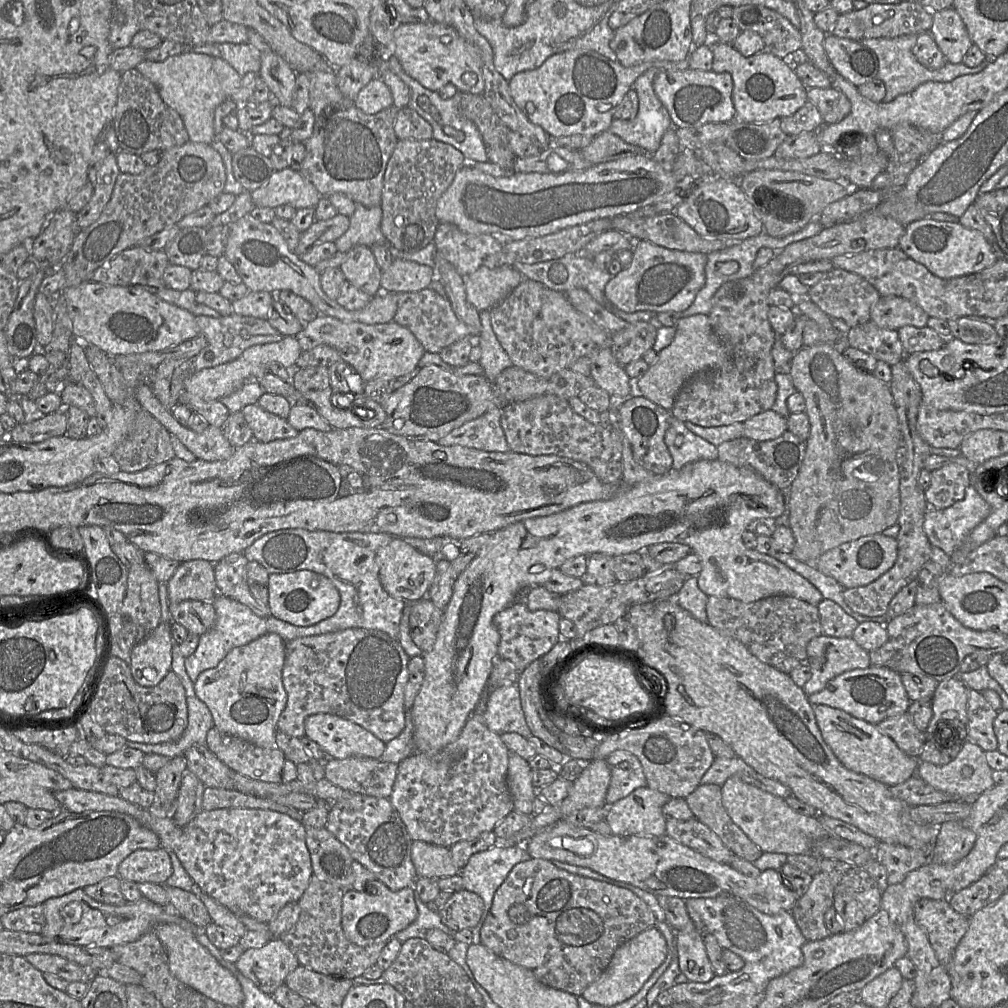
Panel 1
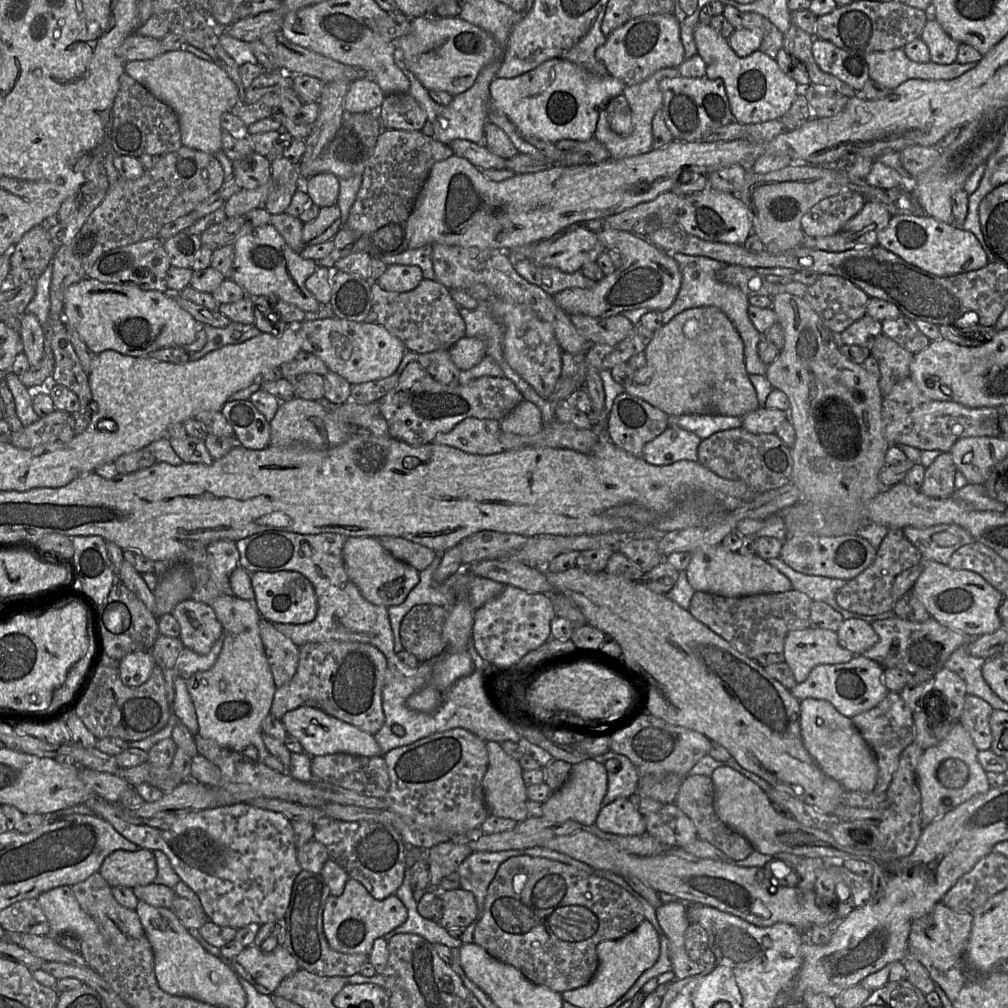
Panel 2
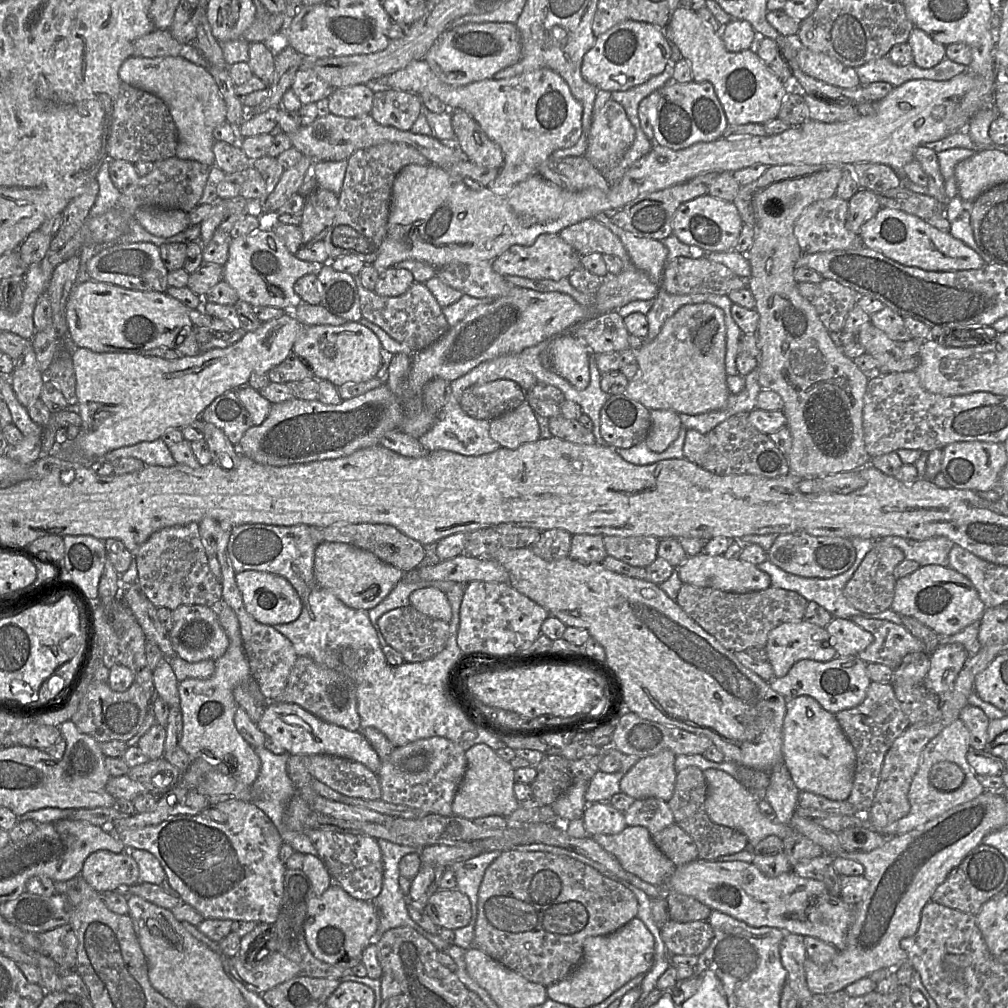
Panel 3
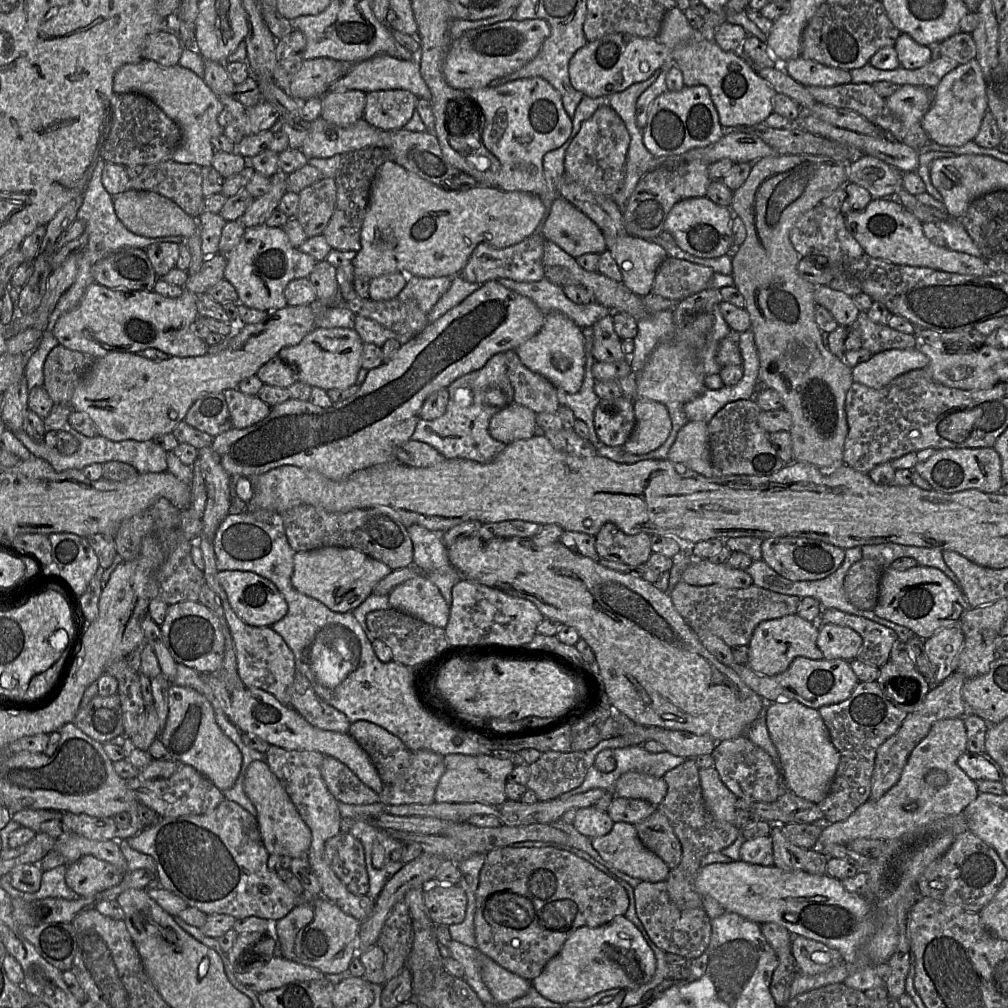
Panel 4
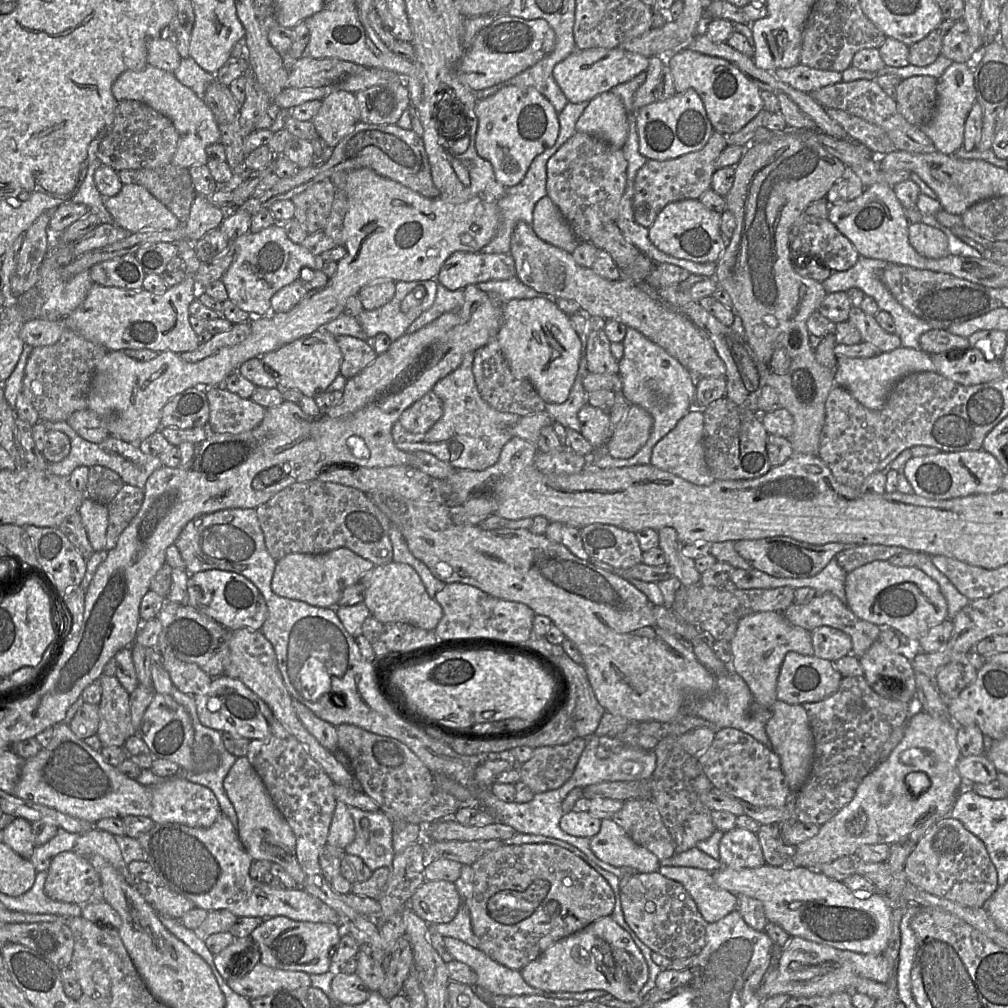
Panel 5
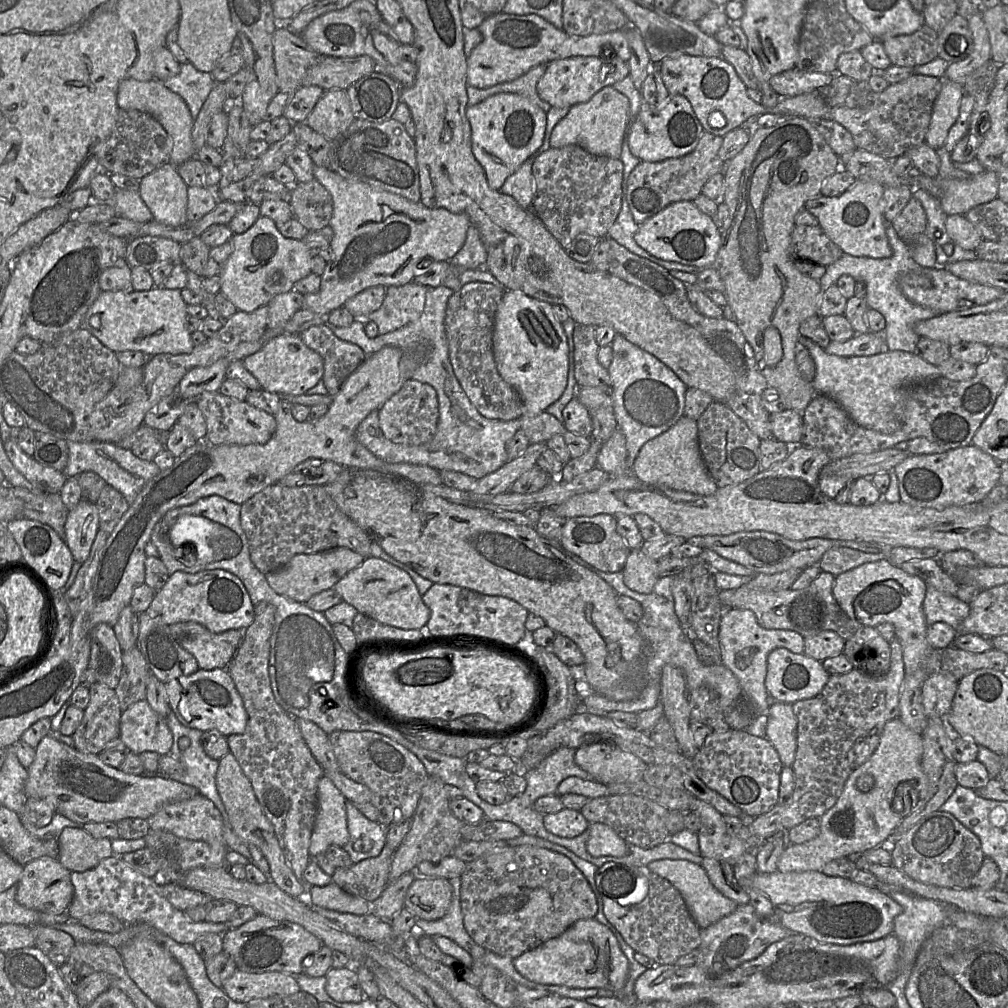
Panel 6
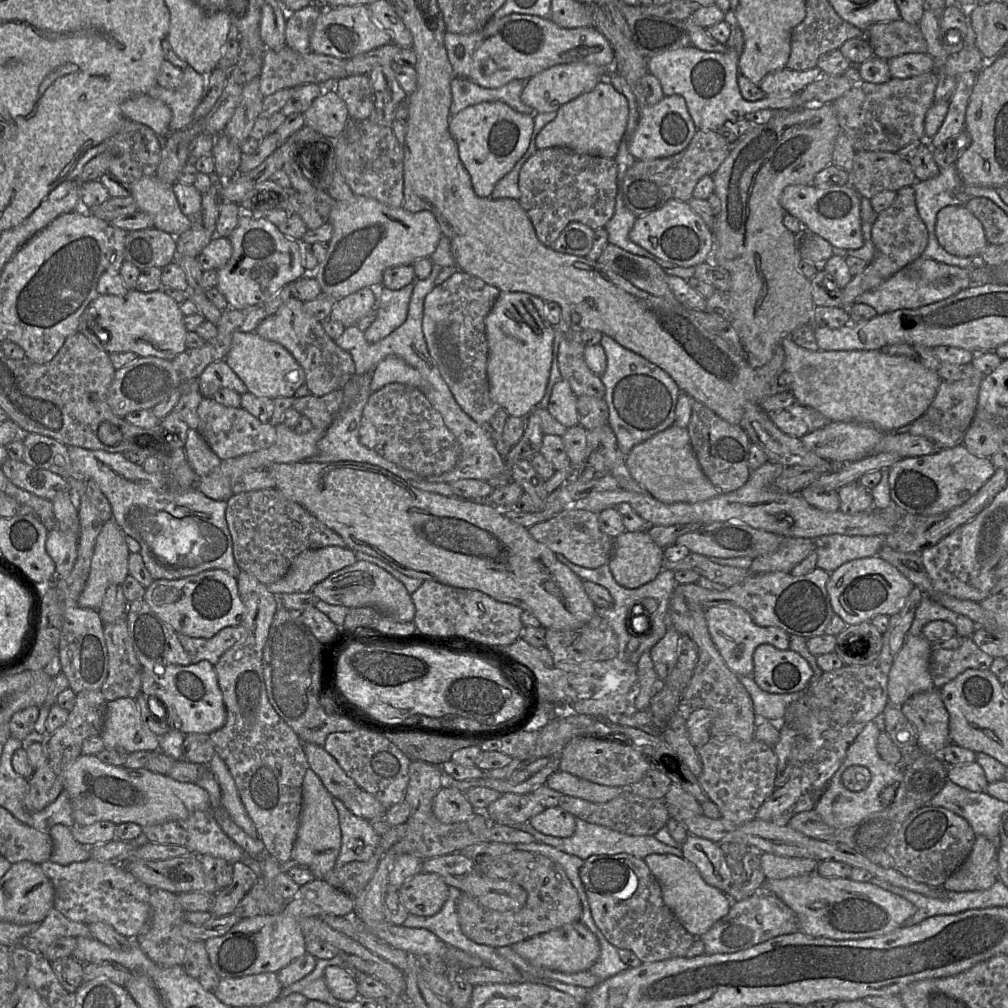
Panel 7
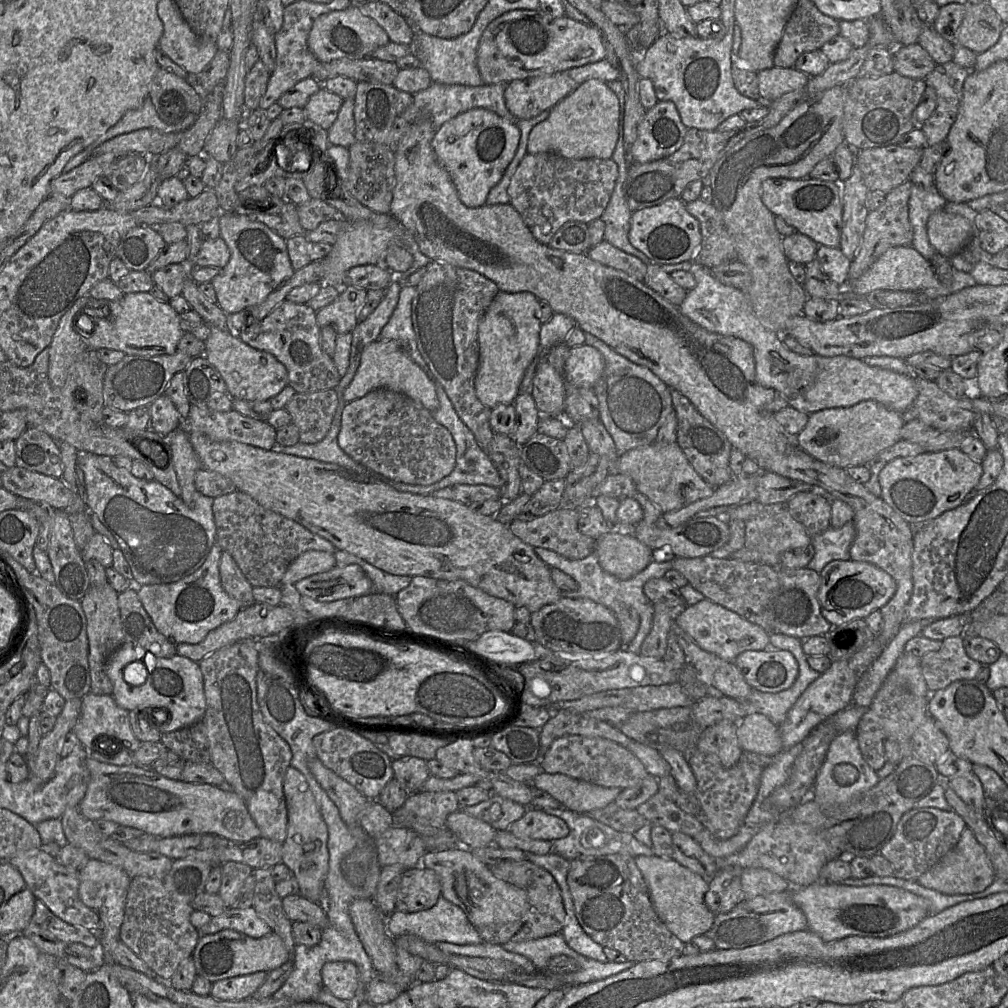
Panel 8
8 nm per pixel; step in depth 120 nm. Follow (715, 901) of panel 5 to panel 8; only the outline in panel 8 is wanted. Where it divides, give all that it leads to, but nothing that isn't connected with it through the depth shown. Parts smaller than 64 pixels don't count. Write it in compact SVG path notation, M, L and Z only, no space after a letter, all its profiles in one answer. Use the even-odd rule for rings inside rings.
M637 856L634 859L648 886L653 908L669 931L683 943L707 934L715 920L715 915L704 902L704 896L709 890L708 882L674 859L658 856Z

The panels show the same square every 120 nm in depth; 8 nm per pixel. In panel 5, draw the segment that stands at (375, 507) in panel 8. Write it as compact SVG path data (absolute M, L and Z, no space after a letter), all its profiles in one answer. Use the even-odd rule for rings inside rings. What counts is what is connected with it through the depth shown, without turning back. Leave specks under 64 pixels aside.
M443 503L400 505L400 510L395 517L395 526L401 531L410 552L422 561L438 580L446 584L463 583L476 587L497 599L523 603L530 607L535 614L550 618L553 625L561 630L565 637L572 641L579 650L583 659L582 665L586 670L592 690L605 711L626 718L630 722L669 722L681 713L681 708L688 696L704 696L715 689L715 674L697 659L693 651L657 625L652 610L656 605L651 603L644 593L629 581L597 568L590 561L576 557L564 545L551 541L545 535L533 534L529 529L484 530L479 525L457 525L451 519L450 507Z

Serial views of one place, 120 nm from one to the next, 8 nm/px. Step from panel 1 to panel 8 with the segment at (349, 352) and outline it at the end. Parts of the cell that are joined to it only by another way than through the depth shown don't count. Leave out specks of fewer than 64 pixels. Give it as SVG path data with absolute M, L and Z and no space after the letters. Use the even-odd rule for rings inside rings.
M210 326L210 330L203 356L219 372L232 399L269 401L288 386L287 370L272 354L250 347L228 330L215 326Z

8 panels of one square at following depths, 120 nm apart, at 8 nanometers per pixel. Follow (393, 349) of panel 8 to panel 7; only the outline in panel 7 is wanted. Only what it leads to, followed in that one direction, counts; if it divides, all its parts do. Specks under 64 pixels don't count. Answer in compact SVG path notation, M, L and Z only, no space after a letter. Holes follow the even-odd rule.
M396 356L384 358L372 372L370 389L372 392L391 383L401 383L420 389L420 373Z

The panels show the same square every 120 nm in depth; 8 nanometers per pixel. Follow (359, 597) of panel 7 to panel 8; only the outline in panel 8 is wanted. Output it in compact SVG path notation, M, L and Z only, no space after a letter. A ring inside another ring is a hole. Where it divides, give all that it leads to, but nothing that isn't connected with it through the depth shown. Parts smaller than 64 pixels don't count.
M356 564L336 566L327 572L299 580L294 586L301 595L321 602L355 599L373 592L371 580Z

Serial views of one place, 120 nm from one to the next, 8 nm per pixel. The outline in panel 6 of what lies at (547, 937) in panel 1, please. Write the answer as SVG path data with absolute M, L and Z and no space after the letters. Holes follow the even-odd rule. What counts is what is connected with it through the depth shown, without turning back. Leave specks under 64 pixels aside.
M508 846L467 863L461 875L461 908L465 929L478 945L515 959L559 936L575 922L594 918L598 898L587 878L568 857L540 847Z

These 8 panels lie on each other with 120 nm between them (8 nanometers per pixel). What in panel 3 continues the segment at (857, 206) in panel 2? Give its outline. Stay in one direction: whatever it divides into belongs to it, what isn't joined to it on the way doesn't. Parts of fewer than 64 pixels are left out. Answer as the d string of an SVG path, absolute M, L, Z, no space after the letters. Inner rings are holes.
M836 196L817 201L805 208L794 225L794 235L802 253L862 248L864 244L859 235L847 228L848 208L848 201Z

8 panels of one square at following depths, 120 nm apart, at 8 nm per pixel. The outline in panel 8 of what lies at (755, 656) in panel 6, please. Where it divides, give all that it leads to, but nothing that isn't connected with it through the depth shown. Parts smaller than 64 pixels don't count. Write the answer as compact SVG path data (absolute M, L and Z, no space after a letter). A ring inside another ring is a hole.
M707 598L685 607L675 619L675 624L685 631L703 650L733 662L747 650L779 650L770 646L770 634L757 624Z

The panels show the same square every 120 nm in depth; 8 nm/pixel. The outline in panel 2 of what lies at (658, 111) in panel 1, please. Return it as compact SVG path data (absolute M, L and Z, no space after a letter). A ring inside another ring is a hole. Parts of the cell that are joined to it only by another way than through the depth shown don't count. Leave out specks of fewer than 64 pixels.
M679 67L662 68L640 83L627 85L622 95L629 103L632 112L632 129L628 135L619 135L609 126L607 115L603 108L597 121L594 138L601 142L608 150L610 159L623 159L647 153L653 149L652 120L655 114L662 109L663 98L659 88L659 83L664 78L678 77Z

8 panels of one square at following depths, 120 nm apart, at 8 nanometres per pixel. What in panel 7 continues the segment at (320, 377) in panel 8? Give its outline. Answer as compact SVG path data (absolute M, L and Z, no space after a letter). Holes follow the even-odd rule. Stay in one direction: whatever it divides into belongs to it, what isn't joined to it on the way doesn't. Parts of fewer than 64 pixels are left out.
M290 297L274 314L257 326L255 333L263 339L286 348L305 373L305 386L315 396L324 396L341 389L355 375L352 356L338 347L325 332L322 323L303 309L303 302Z

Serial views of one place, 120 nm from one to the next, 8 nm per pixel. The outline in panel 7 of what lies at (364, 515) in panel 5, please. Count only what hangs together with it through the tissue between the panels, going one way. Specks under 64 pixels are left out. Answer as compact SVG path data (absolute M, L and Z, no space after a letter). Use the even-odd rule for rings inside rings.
M275 488L234 494L226 503L225 519L232 538L235 562L241 570L264 585L282 578L294 558L305 550L346 547L339 534Z

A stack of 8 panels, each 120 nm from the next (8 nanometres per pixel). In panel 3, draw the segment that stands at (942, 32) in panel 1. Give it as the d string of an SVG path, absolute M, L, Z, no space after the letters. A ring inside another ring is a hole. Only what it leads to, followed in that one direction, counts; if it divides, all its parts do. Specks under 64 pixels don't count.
M913 28L907 43L912 49L913 63L920 68L932 68L946 58L946 46L935 42L921 29Z

